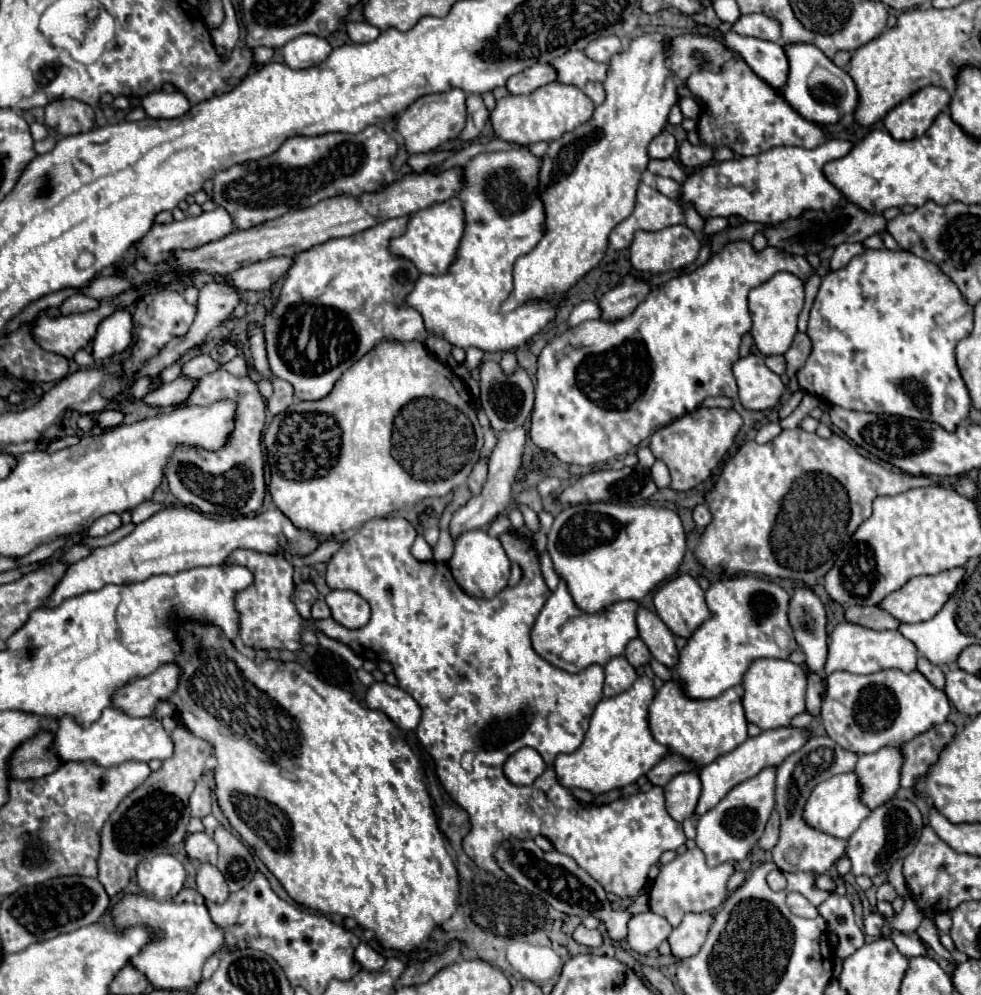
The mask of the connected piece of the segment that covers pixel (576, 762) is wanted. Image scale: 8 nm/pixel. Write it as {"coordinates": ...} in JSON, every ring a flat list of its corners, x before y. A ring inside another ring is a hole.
{"coordinates":[[640,676,626,692,602,698,594,708,582,746,572,754,560,754,556,758,558,782,566,788,584,788,594,794,604,794,646,776,652,766,668,754,668,748,654,740,648,724,648,706,654,694,654,682,648,676]]}

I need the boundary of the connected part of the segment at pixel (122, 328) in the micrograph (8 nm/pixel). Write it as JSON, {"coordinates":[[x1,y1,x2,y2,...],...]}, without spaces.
{"coordinates":[[118,308,112,316,98,324,96,338,92,342,92,356,102,362,118,352,124,352,132,344,132,314,128,308]]}

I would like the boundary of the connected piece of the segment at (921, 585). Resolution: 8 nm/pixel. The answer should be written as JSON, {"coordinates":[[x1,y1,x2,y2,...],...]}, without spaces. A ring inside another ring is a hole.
{"coordinates":[[954,568,934,576,916,576,900,590,882,600,882,608,900,622,924,622,934,618,946,600,956,592,964,568]]}

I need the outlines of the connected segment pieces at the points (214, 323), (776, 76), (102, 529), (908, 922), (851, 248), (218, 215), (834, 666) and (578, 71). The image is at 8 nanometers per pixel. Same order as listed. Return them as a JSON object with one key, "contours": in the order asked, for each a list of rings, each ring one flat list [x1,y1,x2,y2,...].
{"contours":[[[224,280,224,282,208,282,208,284,204,284,204,286,200,288,200,296,198,296,198,314,196,314,196,320,194,320,192,328,188,330,188,334,182,336,182,338,172,340,172,342,170,342,158,356,154,356,152,360,148,360,148,362,144,364,144,368,138,372,138,376,158,374,158,372,162,372,166,366,170,366,172,362,176,362,186,350,194,348,196,344,202,344,202,342,206,340,206,336,208,336,214,328,218,328,218,326,220,326,220,324,234,312,234,308,236,308,240,302,242,302,242,290,236,288,236,286,232,284,232,280]],[[726,32,724,40,726,46,736,50,762,80,774,88,784,88,788,78,788,58,782,46,758,38,746,38,734,32]],[[108,514,108,516,102,516,100,520,96,520,88,530,86,530,86,536,90,538,96,538,96,536,106,536,110,532,114,532,116,528,120,528,122,520,118,514]],[[908,898,906,904,904,904,904,910,890,920,890,926,896,928,898,932,912,934,920,926,922,918,924,918,924,914,920,912,920,908,916,908,916,902,912,898]],[[840,244,834,254,832,254,832,260,830,260,830,268,832,270,840,270,844,268,854,256,862,254,866,248,862,244]],[[218,206,212,212,204,212,198,218,184,218,182,222,172,222,172,224,162,224,162,226,154,224,150,228,148,236,144,236,140,240,138,250,144,254,144,258,150,264,162,264,172,250,178,250,178,248,196,248,200,244,206,244,206,242,212,242,212,240,220,240,220,236,226,236,228,232,234,232,232,216,228,214,228,210,224,210,224,208]],[[840,622,830,636,828,642,828,660,826,660,826,674,836,670,846,670,852,674,874,674,886,668,898,668,902,672,914,672,918,660,918,648,908,638,904,638,898,630,876,632,872,628,864,628,860,624]],[[566,52,550,62,556,68,556,80,562,84,584,88,586,82,604,82,608,66,590,60,584,52]]]}

